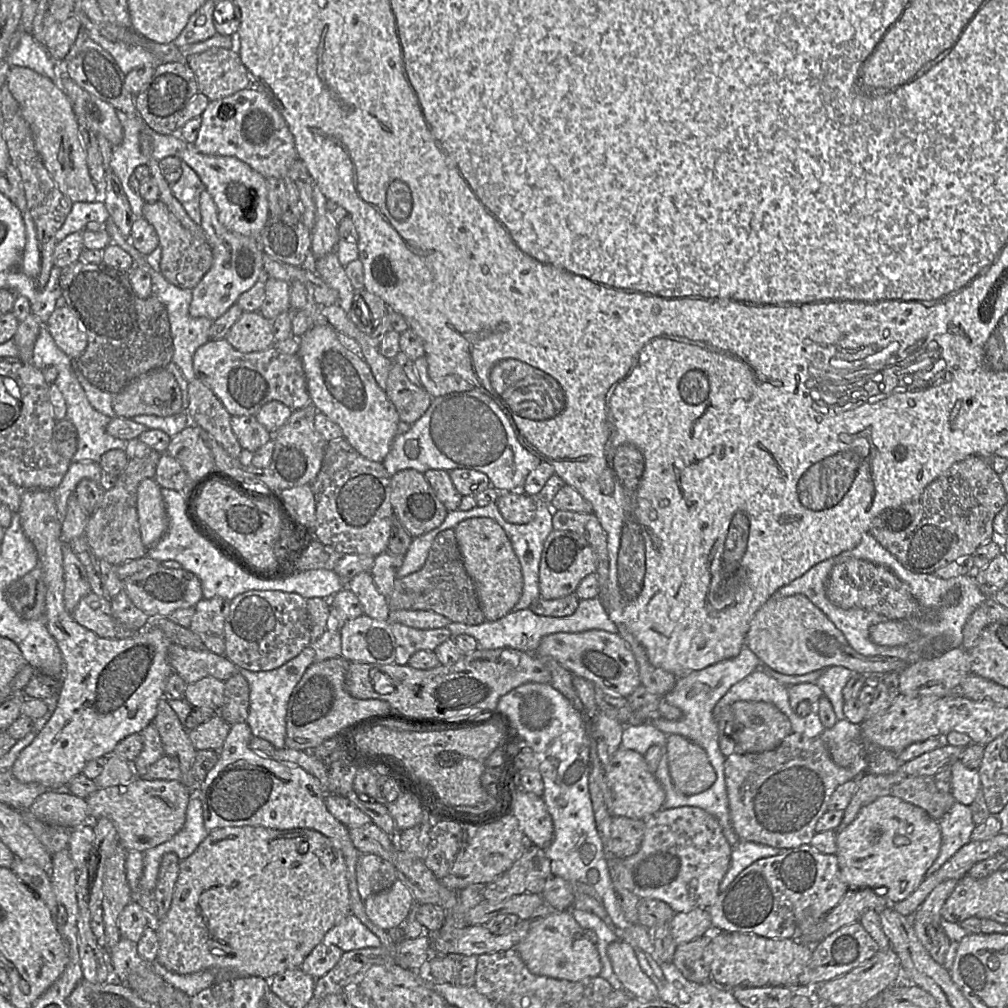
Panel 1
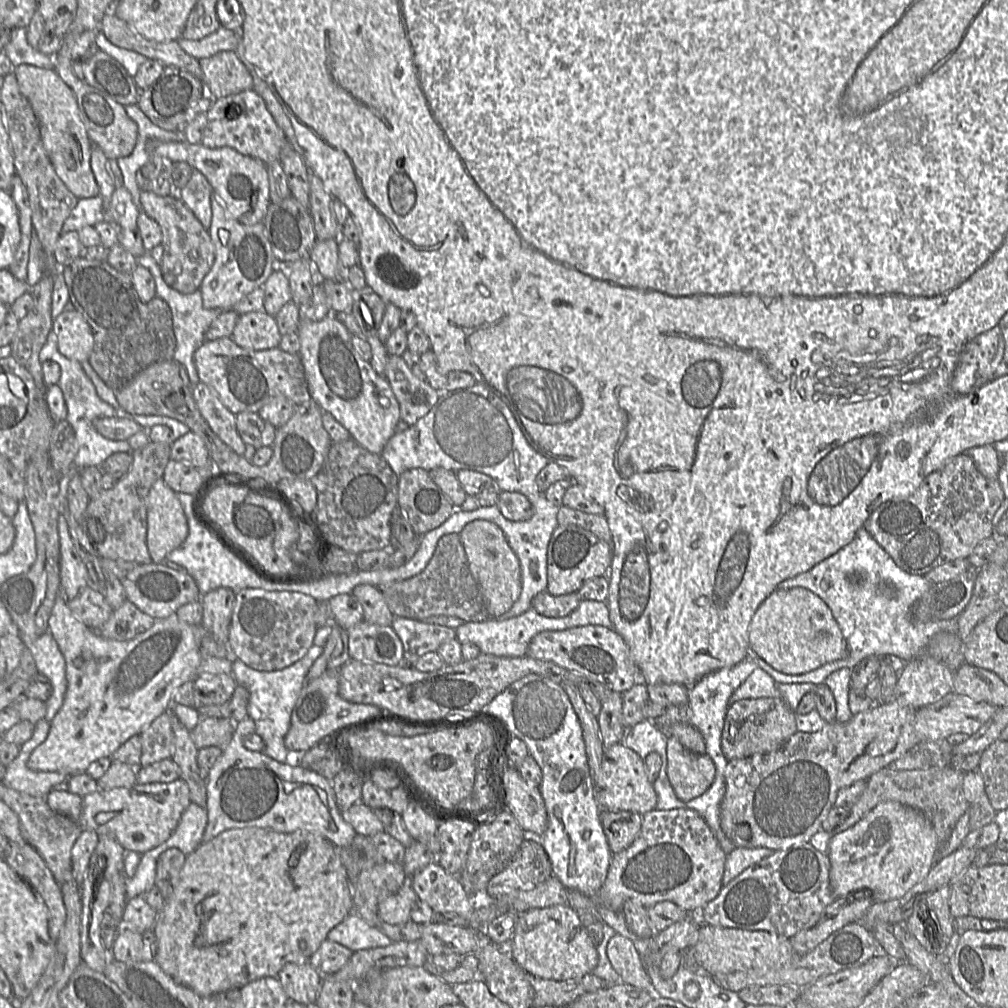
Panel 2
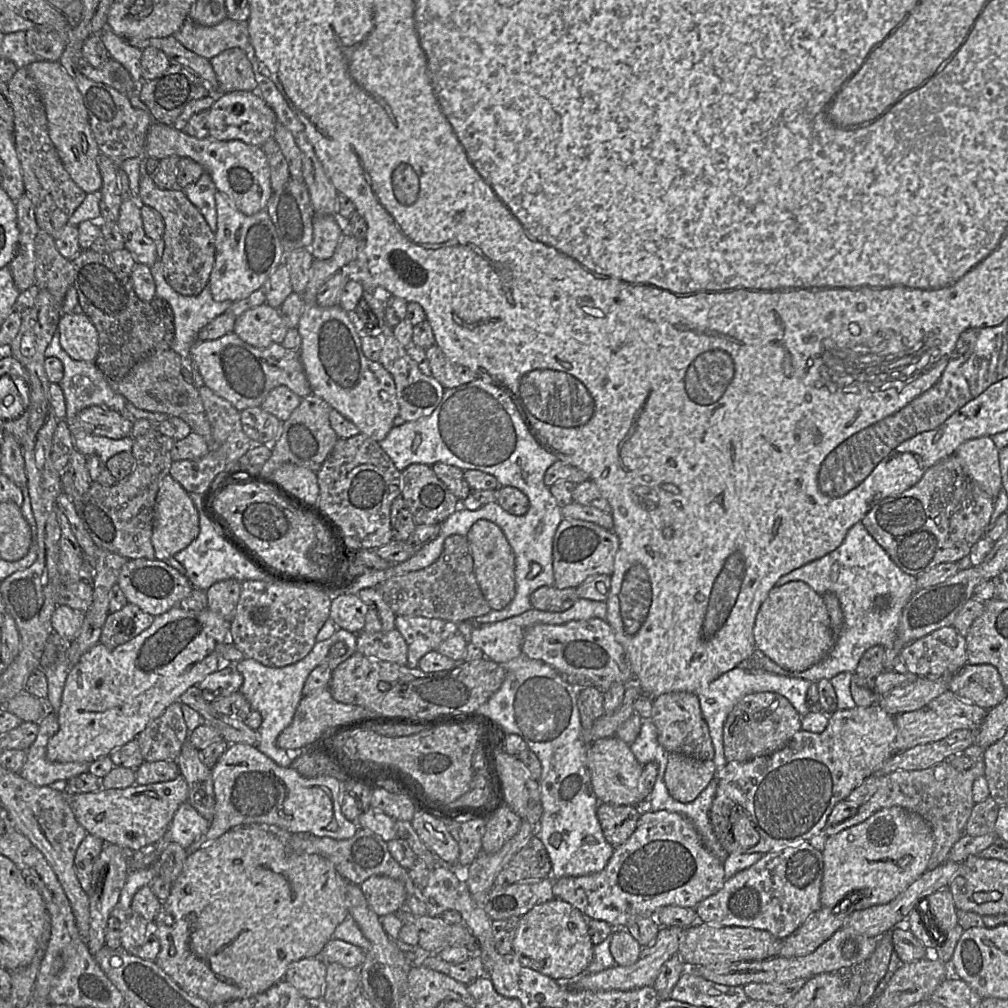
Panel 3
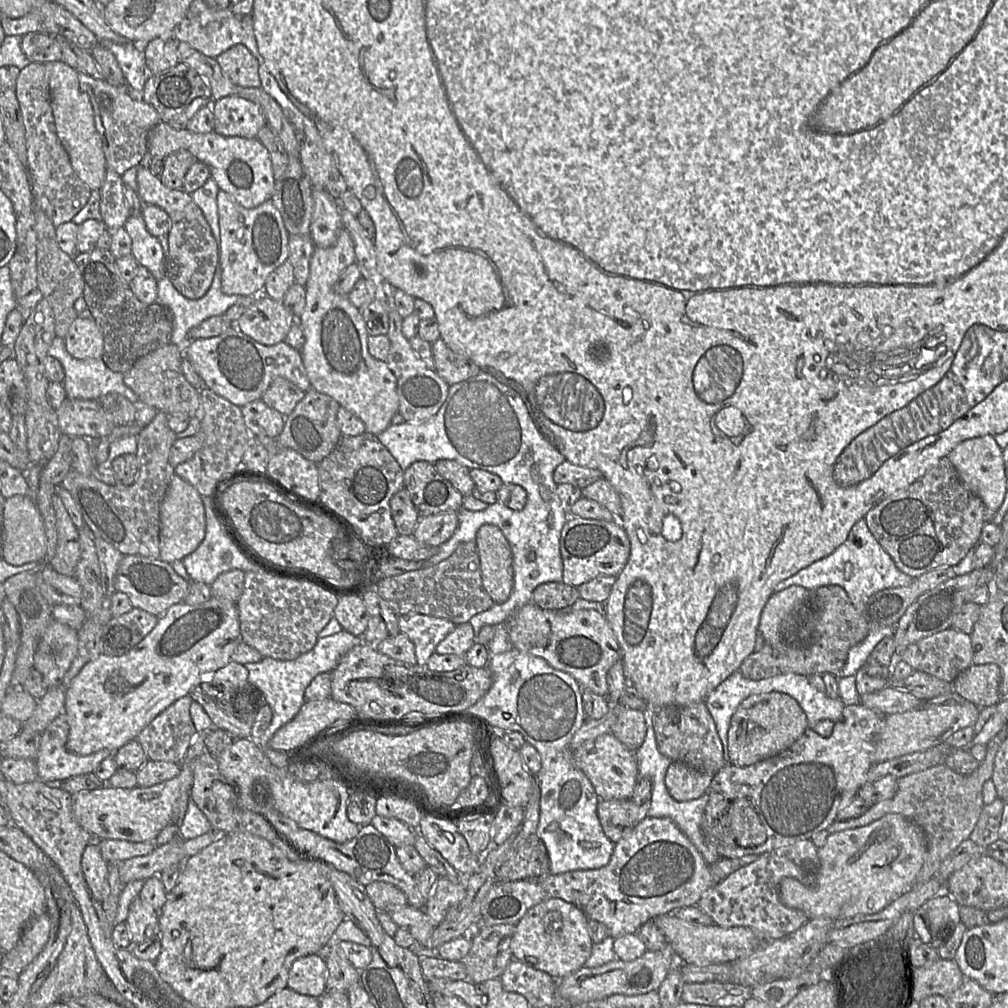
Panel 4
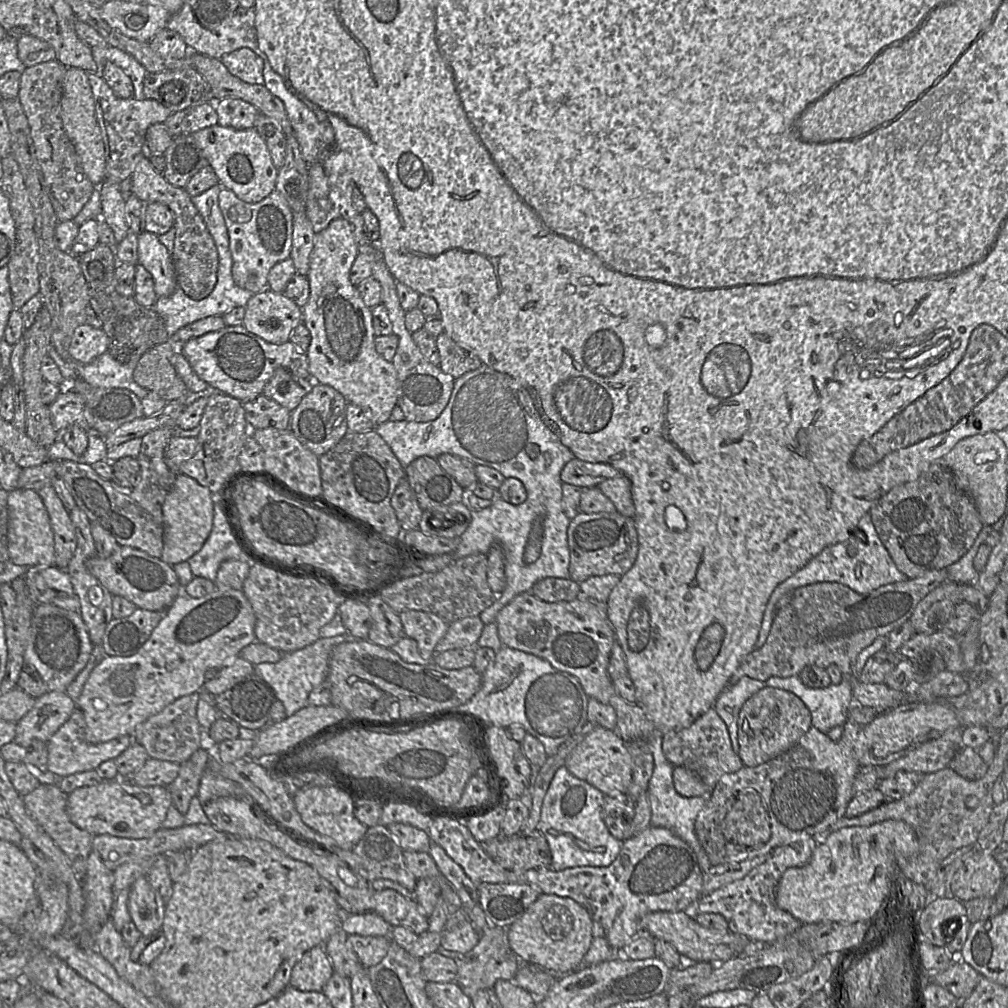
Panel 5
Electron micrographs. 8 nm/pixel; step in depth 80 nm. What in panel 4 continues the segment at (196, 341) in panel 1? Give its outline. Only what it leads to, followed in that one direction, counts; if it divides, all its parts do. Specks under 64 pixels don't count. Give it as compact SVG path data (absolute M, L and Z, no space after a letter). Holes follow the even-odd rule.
M219 265L209 290L200 299L184 297L167 276L157 281L157 288L157 301L167 306L173 313L171 343L179 347L184 347L189 342L188 334L193 327L210 317L224 315L232 305L244 297L222 292Z

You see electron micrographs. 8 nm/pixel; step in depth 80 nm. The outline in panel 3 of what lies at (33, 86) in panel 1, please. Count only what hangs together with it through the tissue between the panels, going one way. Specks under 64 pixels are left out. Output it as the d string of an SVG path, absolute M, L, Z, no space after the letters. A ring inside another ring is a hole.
M37 61L29 64L27 70L37 85L47 115L48 134L65 170L85 193L99 191L102 186L98 168L100 151L91 131L83 97L74 79L59 61Z

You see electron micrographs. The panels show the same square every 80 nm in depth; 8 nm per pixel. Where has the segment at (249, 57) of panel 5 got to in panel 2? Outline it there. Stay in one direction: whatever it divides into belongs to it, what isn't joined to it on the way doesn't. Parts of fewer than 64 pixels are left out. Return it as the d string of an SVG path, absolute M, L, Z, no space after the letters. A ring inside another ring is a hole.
M220 51L210 57L198 60L203 72L202 82L207 89L207 93L213 99L253 89L251 74L246 65L239 59L236 51Z

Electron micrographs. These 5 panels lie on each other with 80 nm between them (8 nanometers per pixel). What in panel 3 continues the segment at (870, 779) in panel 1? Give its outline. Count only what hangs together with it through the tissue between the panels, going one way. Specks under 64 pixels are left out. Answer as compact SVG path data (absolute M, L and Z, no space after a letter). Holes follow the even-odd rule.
M979 759L968 770L958 770L945 761L925 770L896 771L880 776L876 792L858 808L857 813L840 824L827 826L825 832L828 837L836 835L864 822L884 808L900 806L919 814L932 827L934 848L927 865L927 871L931 871L947 861L953 846L964 836L968 819L975 806L972 793L973 783L977 778L984 776L984 773L985 763L983 759Z

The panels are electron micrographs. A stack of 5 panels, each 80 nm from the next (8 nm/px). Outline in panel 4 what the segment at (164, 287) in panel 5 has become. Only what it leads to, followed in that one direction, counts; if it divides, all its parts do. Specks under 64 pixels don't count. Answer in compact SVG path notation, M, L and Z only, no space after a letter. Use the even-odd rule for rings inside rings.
M130 215L123 227L132 240L131 253L158 281L165 275L165 255L159 238L146 229L142 215Z

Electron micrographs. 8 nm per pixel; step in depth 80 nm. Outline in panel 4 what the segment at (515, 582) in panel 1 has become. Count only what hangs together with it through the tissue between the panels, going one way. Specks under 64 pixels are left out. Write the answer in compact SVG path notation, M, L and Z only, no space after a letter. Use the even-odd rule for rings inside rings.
M492 524L482 525L476 534L476 547L480 558L483 587L495 604L504 603L513 588L512 552L501 530Z

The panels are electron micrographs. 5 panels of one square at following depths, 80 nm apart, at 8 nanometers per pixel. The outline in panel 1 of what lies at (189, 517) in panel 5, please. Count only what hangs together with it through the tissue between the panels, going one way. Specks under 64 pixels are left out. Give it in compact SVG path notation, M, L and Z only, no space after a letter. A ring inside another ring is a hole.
M153 479L143 480L137 490L137 513L144 546L149 549L165 534L168 526L161 487Z

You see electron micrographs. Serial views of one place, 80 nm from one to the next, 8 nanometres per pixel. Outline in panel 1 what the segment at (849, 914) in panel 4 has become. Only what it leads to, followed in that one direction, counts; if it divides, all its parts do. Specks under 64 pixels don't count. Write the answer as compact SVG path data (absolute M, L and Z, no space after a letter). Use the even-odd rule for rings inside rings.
M880 797L874 802L862 808L855 820L851 824L849 824L845 829L838 832L836 835L835 855L838 860L841 879L847 885L848 889L873 889L873 891L879 892L879 890L877 889L880 887L884 887L884 889L881 889L884 891L884 893L881 892L879 896L883 896L884 898L886 898L888 905L898 903L906 899L909 895L911 895L918 888L920 883L924 880L924 878L926 877L927 870L938 857L941 847L941 840L942 835L938 822L933 820L926 813L926 811L917 806L906 803L896 797Z

